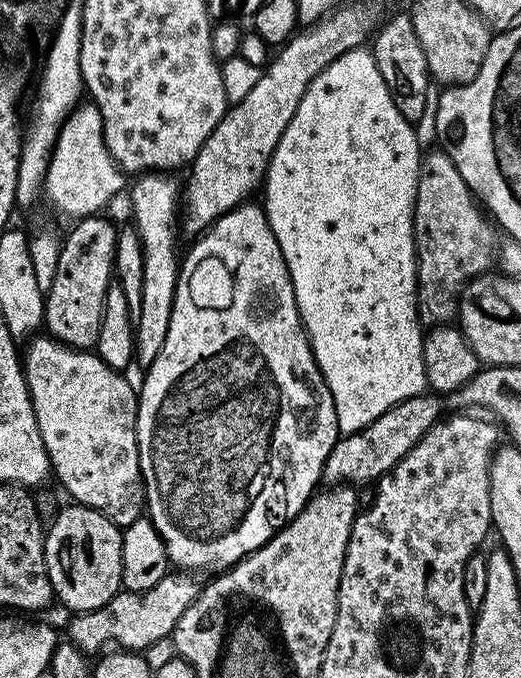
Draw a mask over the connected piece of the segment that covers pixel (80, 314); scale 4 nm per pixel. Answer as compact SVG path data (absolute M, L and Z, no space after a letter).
M97 214L75 221L72 234L63 239L56 270L50 277L52 285L46 288L43 323L48 323L47 331L55 339L70 348L95 349L106 290L114 278L118 228L103 218Z

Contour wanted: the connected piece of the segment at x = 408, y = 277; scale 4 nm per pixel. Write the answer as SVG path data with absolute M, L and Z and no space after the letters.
M361 46L343 52L334 62L323 68L310 82L306 94L298 102L298 110L294 110L294 118L286 126L278 146L268 162L266 179L262 184L262 207L268 215L270 230L274 230L274 238L278 238L278 246L282 250L282 258L288 267L288 273L294 286L296 308L300 312L300 321L308 334L308 342L312 346L312 356L320 367L323 387L328 387L332 395L332 408L336 411L336 424L340 432L349 434L370 426L375 419L396 403L404 399L423 395L428 388L428 379L424 369L424 338L421 321L418 319L418 297L416 295L416 235L412 232L412 215L416 205L416 191L420 181L422 167L422 151L420 140L416 137L413 121L406 119L394 106L394 98L390 98L390 90L386 82L382 82L382 74L378 74L378 66L374 62L371 51Z

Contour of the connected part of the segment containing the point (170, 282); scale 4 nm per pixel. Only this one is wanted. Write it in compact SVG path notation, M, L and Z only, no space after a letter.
M144 174L132 188L132 216L136 233L140 235L140 245L144 251L144 274L142 276L142 302L140 303L140 348L141 351L154 354L162 350L162 342L166 340L166 332L170 330L170 314L174 306L176 279L180 276L181 257L176 257L176 228L178 232L178 209L182 204L182 188L171 180L168 174Z

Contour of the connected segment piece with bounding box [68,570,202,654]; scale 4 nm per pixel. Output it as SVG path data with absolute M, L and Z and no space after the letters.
M172 570L162 577L153 588L146 589L144 592L121 590L116 593L113 600L106 602L106 606L102 606L98 610L73 615L72 621L68 624L70 634L68 636L71 642L84 654L91 654L90 652L100 654L109 646L115 646L120 650L144 650L140 648L148 648L151 644L158 643L159 640L167 641L178 626L178 618L182 618L182 614L186 614L186 610L190 610L192 603L200 597L201 581L196 581L192 576L195 575L184 570Z

